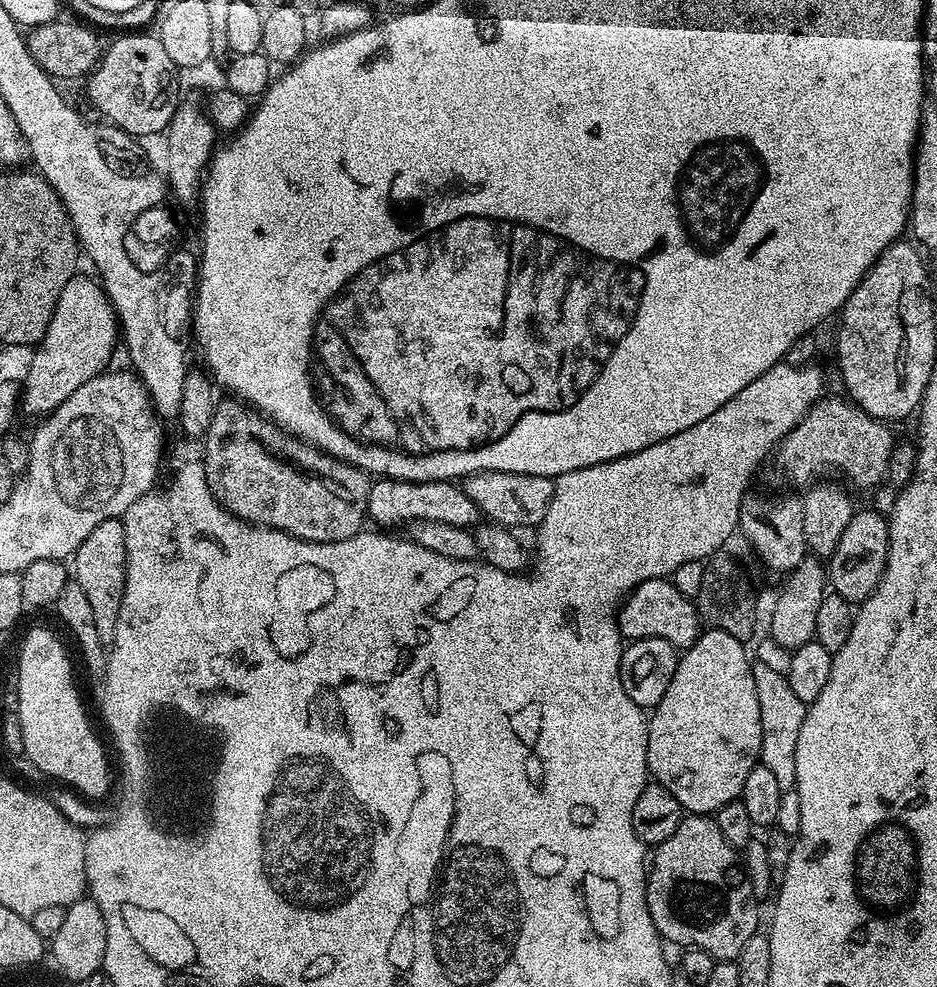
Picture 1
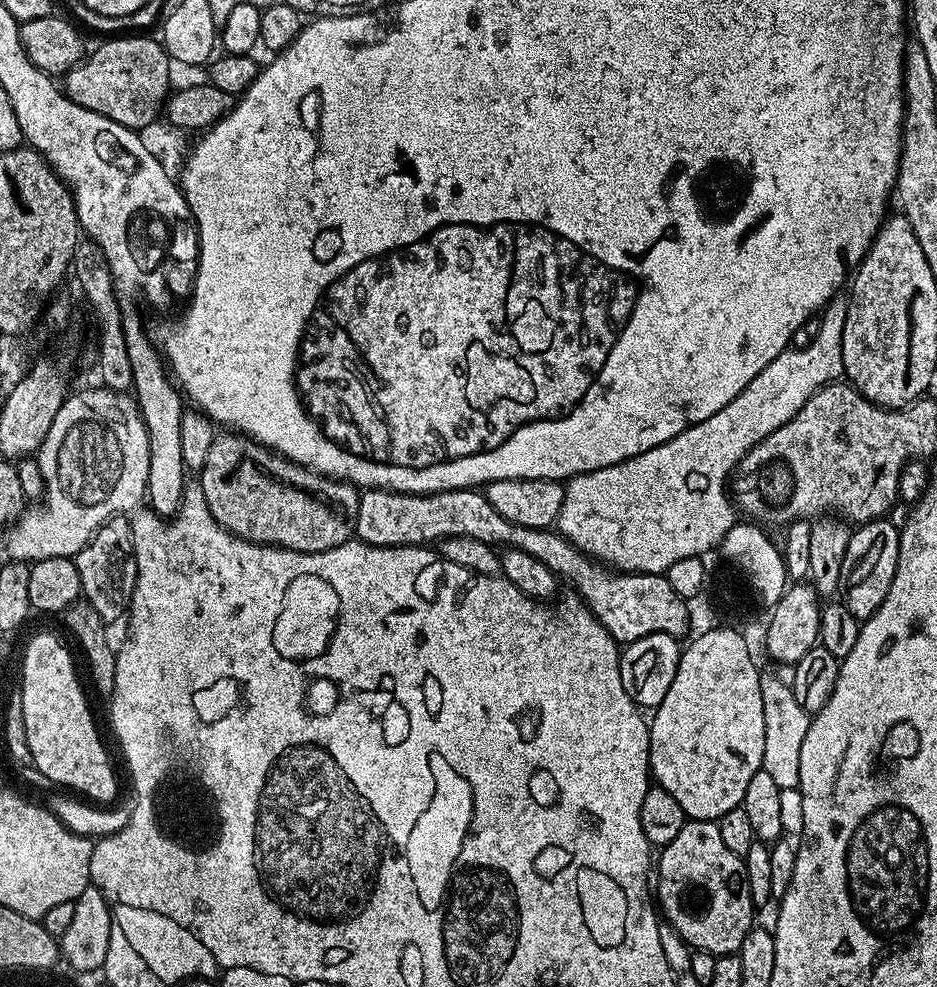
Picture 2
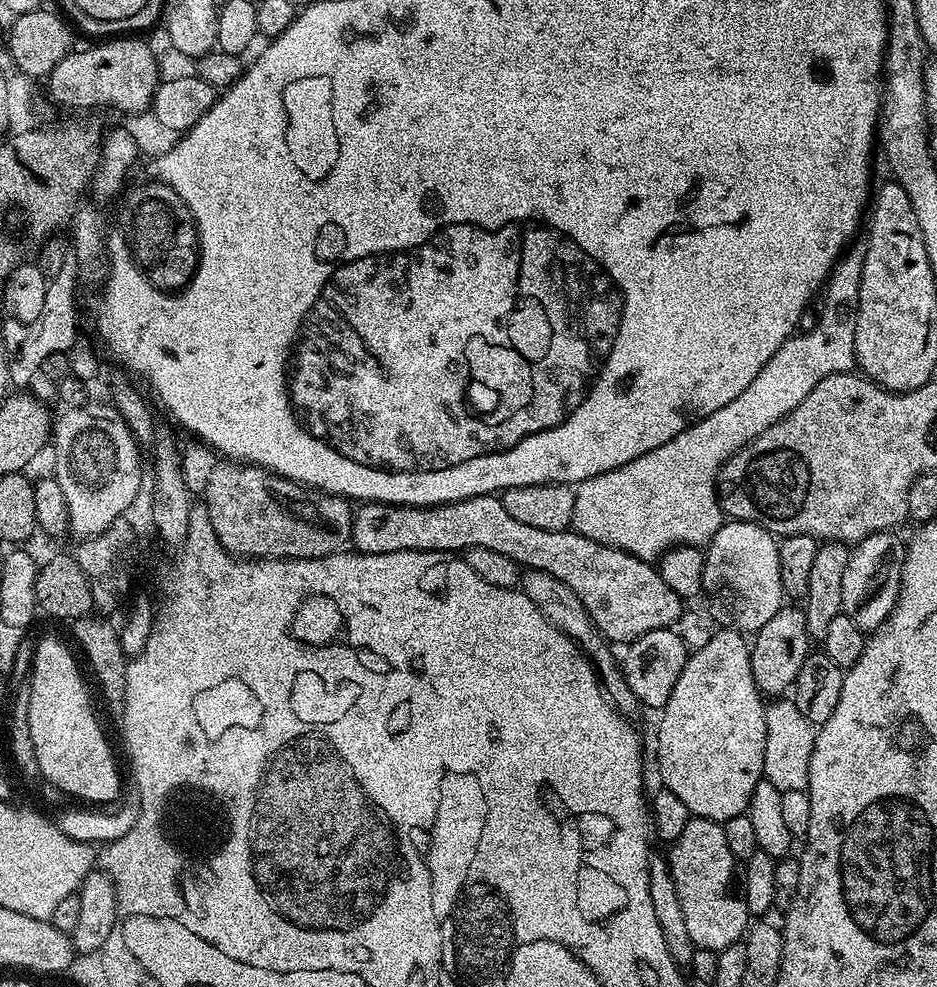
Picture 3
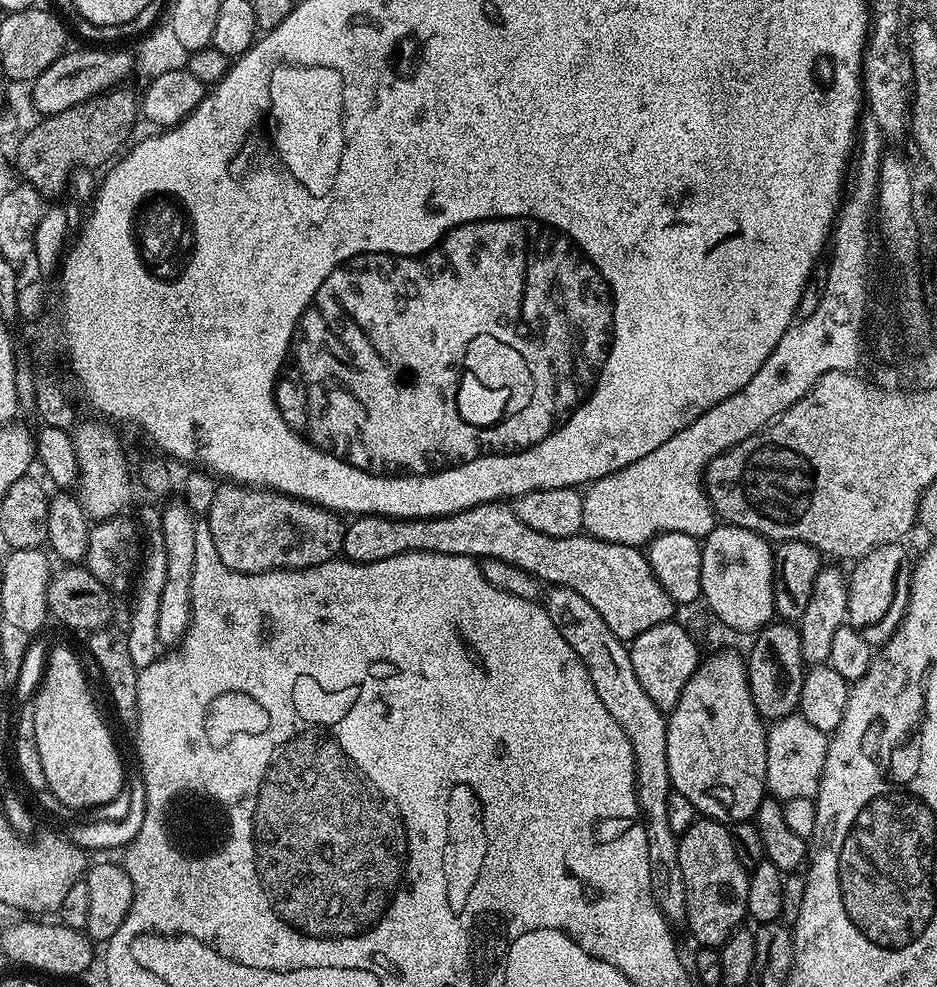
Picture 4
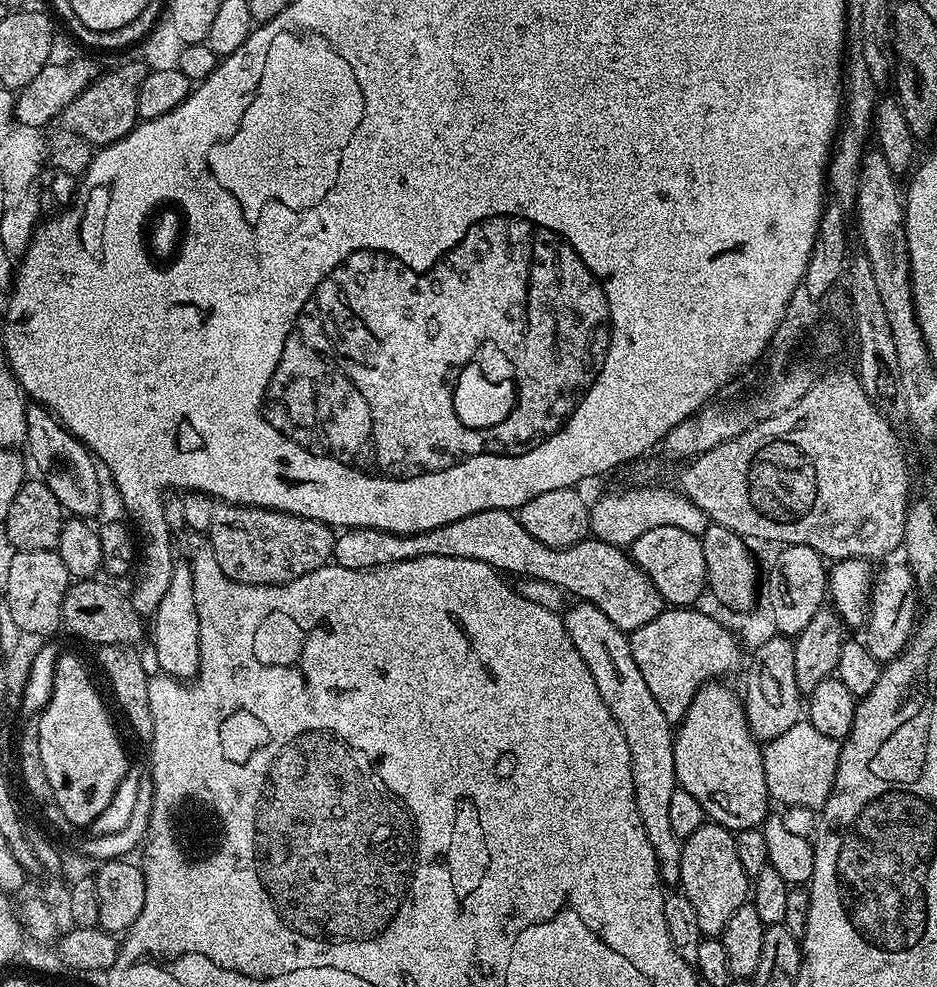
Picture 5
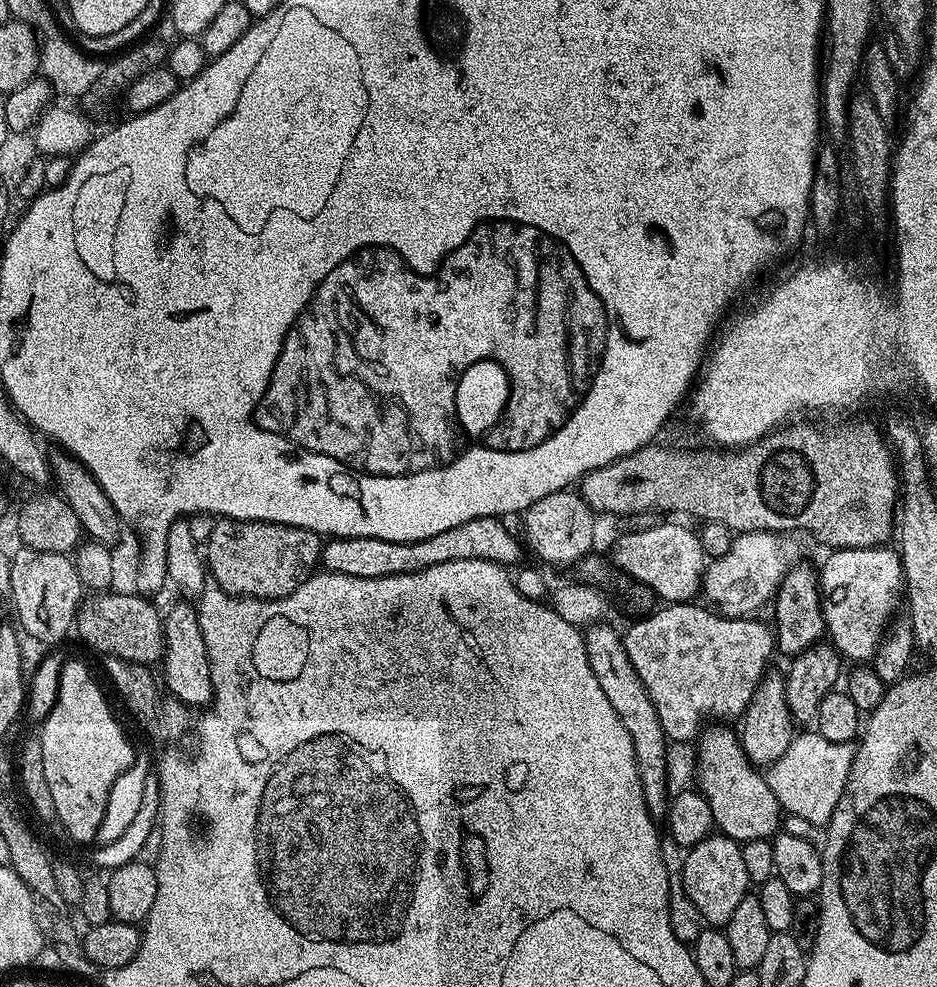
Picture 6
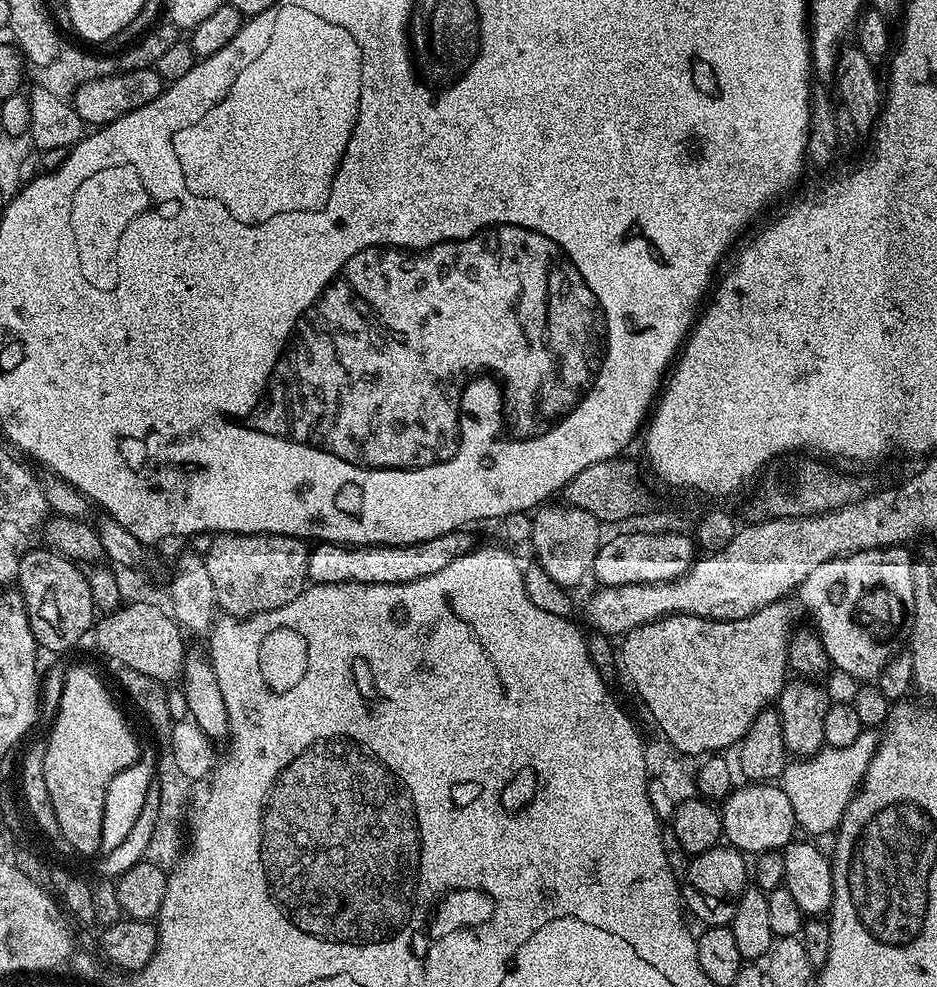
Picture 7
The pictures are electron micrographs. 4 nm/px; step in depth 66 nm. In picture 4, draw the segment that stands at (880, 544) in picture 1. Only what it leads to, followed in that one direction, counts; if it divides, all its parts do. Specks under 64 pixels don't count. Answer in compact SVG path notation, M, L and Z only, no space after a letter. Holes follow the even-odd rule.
M897 542L887 544L886 546L878 546L874 550L870 550L870 554L866 554L862 559L855 561L851 565L848 577L848 619L847 624L854 630L858 630L858 634L862 634L862 638L866 638L866 642L873 646L884 644L896 632L896 627L902 622L904 611L908 605L908 581L910 579L910 559L904 553L903 543Z

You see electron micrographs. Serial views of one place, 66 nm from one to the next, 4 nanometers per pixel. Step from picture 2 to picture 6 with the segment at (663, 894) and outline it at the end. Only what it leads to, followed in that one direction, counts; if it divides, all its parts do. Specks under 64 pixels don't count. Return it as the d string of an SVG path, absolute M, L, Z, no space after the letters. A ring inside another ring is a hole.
M713 834L687 849L685 856L688 857L684 860L684 892L689 902L700 911L705 925L727 925L738 902L742 902L742 898L750 892L741 845L726 835Z

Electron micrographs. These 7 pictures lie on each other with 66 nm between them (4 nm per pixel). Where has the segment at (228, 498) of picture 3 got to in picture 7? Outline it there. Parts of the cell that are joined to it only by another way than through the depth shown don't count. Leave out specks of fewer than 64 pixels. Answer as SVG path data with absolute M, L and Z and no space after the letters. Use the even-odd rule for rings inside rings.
M222 532L213 535L210 550L202 557L207 573L211 577L216 595L216 607L228 616L252 616L256 612L278 610L278 606L286 606L286 602L294 602L304 593L308 579L308 554L310 544L307 540L299 540L296 536L279 536L278 534L234 534Z

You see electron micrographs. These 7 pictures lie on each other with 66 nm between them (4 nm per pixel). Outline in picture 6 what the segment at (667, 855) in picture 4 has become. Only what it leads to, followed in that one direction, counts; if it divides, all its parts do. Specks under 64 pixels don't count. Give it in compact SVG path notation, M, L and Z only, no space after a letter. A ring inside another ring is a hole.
M611 623L593 624L583 633L584 645L590 658L590 670L594 670L594 678L598 678L598 686L602 686L602 694L614 706L614 714L622 718L622 726L630 734L630 742L634 742L634 758L638 766L638 778L642 784L642 798L646 810L654 818L668 815L668 747L669 741L662 730L662 722L658 722L658 710L654 710L654 702L650 702L650 694L646 694L646 686L642 686L642 678L638 678L638 670L630 662L626 654L623 635L612 629Z

